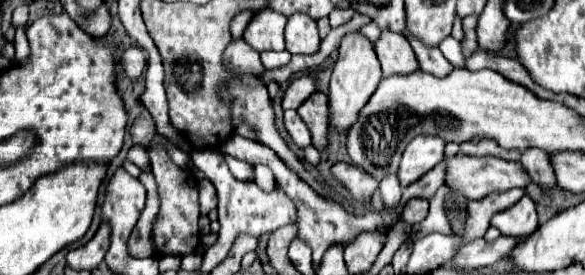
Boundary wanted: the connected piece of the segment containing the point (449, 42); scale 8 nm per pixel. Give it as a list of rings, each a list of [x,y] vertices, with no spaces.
[[[446,37],[440,43],[440,51],[442,51],[442,55],[456,67],[456,69],[462,69],[464,67],[464,55],[462,55],[462,47],[458,49],[458,45],[460,45],[460,41],[456,41],[454,37]]]

